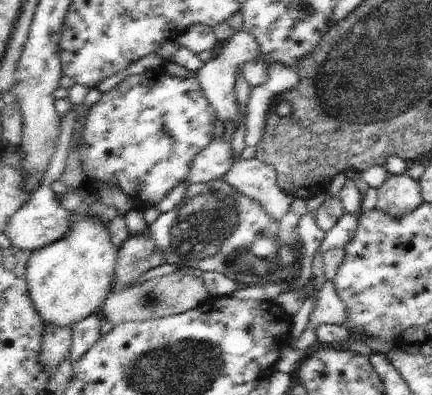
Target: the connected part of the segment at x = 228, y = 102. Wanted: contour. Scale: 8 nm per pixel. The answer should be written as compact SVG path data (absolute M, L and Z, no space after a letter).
M241 31L232 41L223 42L219 56L204 64L204 66L197 71L198 78L201 81L202 87L205 89L206 95L210 102L215 105L217 114L223 123L233 123L236 125L236 128L241 124L245 113L238 97L237 73L241 65L250 62L252 58L258 58L264 54L265 52L258 38L255 38L248 31Z

